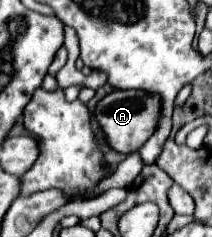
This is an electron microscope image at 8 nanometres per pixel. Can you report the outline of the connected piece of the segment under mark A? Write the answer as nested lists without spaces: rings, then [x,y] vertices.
[[[115,90],[97,102],[93,114],[99,128],[105,134],[107,144],[121,154],[131,154],[131,152],[137,152],[145,144],[145,140],[153,134],[157,126],[159,110],[161,110],[161,104],[157,96],[149,96],[143,90]]]

